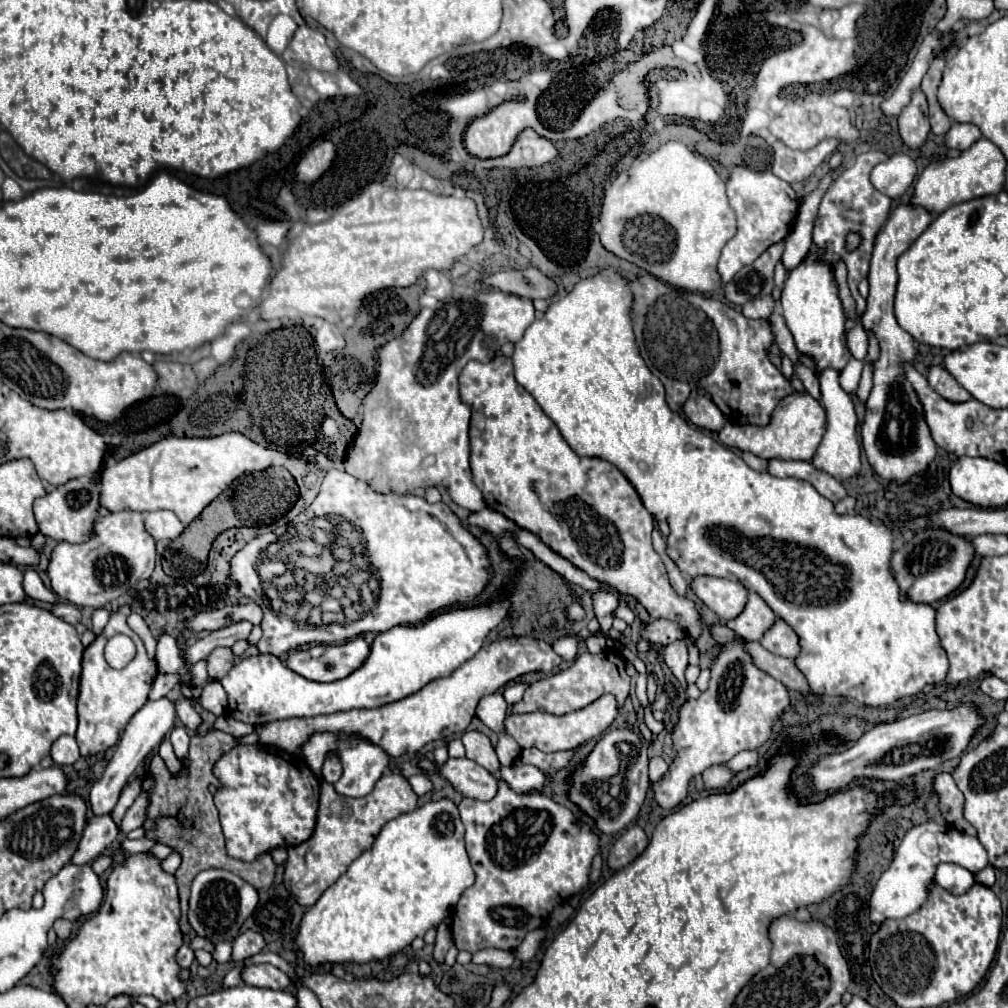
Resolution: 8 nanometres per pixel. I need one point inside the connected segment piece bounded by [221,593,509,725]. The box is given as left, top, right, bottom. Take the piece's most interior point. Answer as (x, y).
(261, 688)

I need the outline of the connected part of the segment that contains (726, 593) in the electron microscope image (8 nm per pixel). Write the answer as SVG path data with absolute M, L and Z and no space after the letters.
M695 577L691 589L711 611L719 615L719 619L725 621L735 619L747 603L747 589L737 581L719 577Z

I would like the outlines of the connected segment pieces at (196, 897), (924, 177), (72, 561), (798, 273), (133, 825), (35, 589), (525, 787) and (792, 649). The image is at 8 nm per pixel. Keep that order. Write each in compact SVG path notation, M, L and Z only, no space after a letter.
M207 869L201 871L191 883L189 897L189 925L199 937L209 939L211 943L233 941L239 935L243 921L257 907L257 891L243 881L239 875L223 871L223 869Z
M979 139L971 149L963 151L955 159L943 159L933 161L925 167L925 171L919 175L915 183L915 191L911 195L911 205L923 207L933 215L939 215L947 211L951 205L971 201L985 195L995 195L1005 185L1005 157L999 151L997 145L993 145L989 139Z
M119 511L107 517L99 517L95 523L95 535L79 545L59 543L53 549L47 575L51 589L65 601L77 607L105 607L109 601L131 591L139 581L149 579L155 569L155 541L145 531L143 513Z
M813 245L809 255L789 273L781 295L783 317L795 337L797 351L811 355L817 361L817 373L827 367L843 369L851 359L845 339L845 313L839 299L839 287L833 277L833 267L821 259L825 253L827 249Z
M141 793L135 803L127 809L125 817L123 817L123 823L121 823L121 833L127 835L129 831L137 829L143 825L143 819L145 819L145 811L147 811L147 795Z
M25 569L23 575L25 575L23 577L23 587L25 587L25 593L29 597L39 599L39 601L45 601L45 603L51 603L51 605L57 603L57 595L41 583L41 577L37 575L35 569Z
M521 765L521 767L503 767L501 779L507 781L507 785L515 793L529 793L529 791L541 791L545 787L545 775L535 769L533 765Z
M777 619L775 625L763 635L761 639L761 645L775 653L775 655L781 655L781 657L797 657L799 653L799 639L795 635L795 631L783 621L783 619Z

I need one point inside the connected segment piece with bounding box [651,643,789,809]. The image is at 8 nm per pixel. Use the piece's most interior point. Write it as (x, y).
(735, 712)

